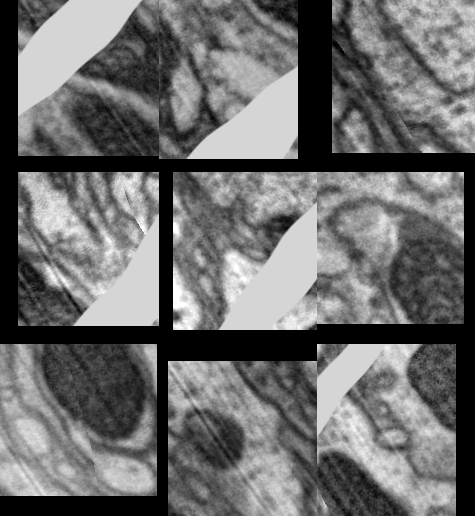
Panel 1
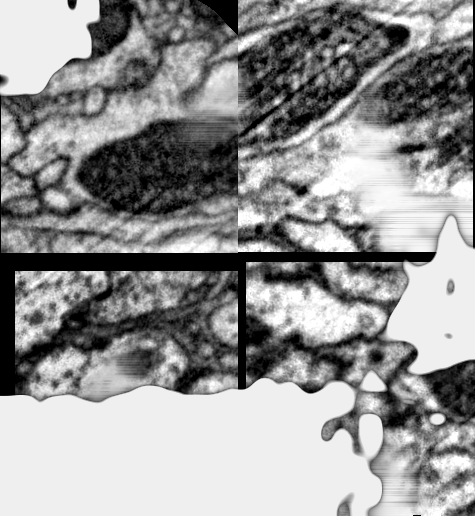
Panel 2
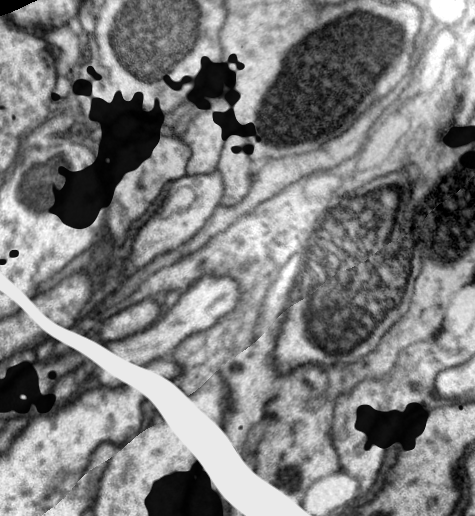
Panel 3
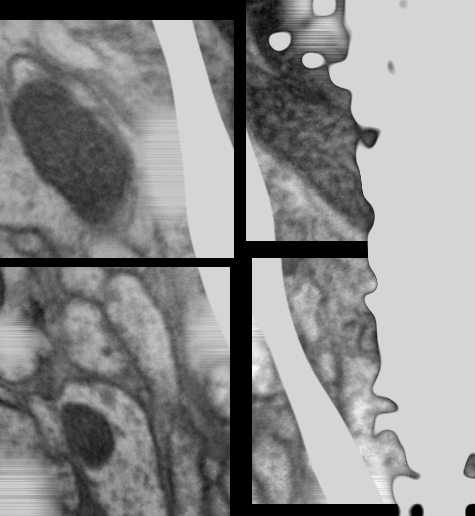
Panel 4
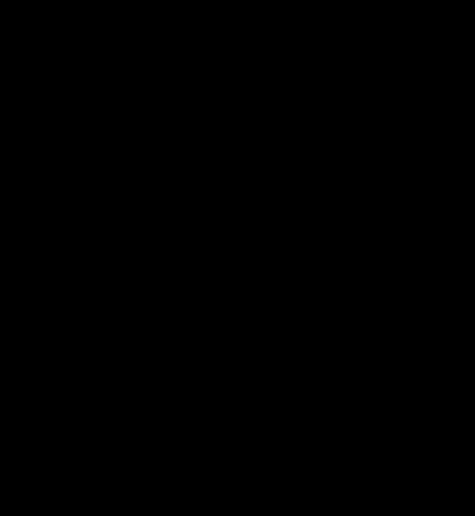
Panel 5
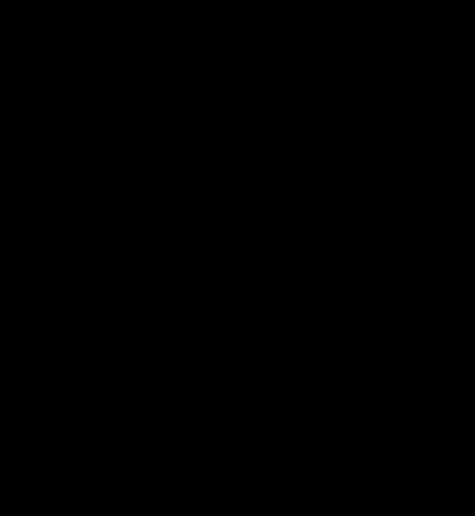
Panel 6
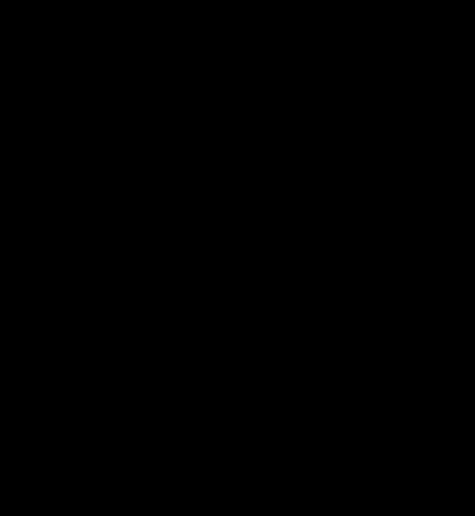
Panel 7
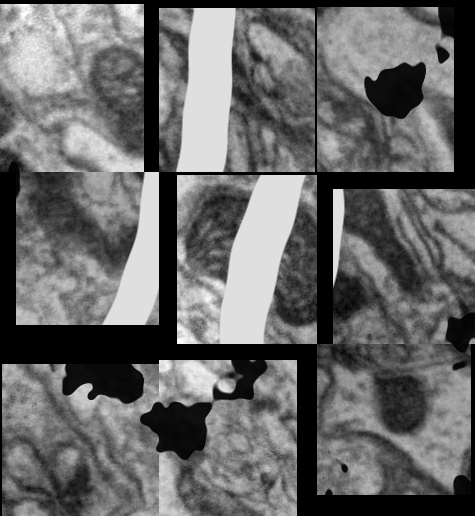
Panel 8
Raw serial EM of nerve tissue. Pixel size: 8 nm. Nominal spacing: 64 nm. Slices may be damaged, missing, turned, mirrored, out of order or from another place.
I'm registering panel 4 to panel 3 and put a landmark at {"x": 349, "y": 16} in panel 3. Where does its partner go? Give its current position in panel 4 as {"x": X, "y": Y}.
{"x": 16, "y": 117}

